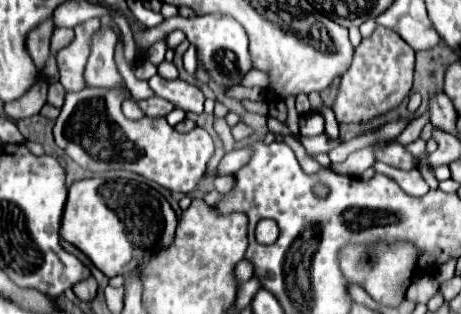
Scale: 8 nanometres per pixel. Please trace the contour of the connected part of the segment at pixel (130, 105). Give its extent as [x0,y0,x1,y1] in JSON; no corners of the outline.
[122,100,144,120]

